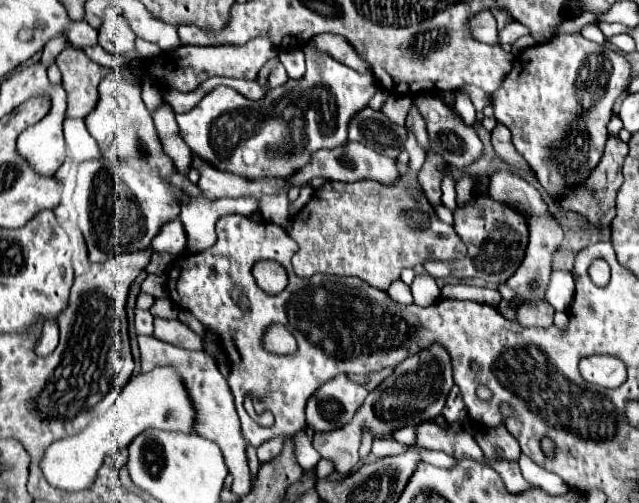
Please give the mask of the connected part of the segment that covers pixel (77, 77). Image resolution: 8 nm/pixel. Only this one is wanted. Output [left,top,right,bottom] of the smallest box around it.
[57,47,111,117]

